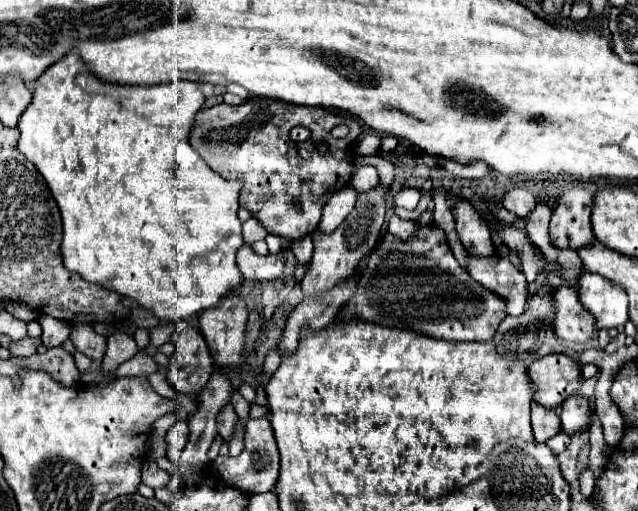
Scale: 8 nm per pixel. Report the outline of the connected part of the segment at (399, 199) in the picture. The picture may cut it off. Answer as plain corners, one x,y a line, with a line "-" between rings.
407,188
397,193
394,197
394,203
396,206
403,207
408,210
414,210
422,196
423,195
419,191

